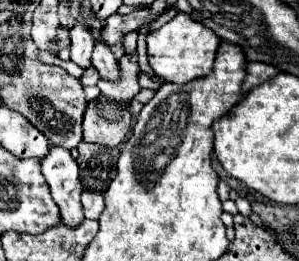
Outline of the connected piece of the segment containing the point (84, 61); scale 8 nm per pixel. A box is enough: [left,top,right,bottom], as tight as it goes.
[70,23,94,69]

